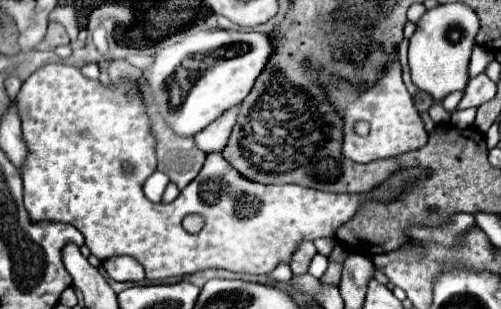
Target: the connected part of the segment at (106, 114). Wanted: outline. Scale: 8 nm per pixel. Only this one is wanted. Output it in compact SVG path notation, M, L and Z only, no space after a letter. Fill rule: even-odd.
M48 63L24 81L16 103L22 115L22 137L28 147L22 179L24 205L30 219L62 221L74 225L84 235L92 255L102 261L116 255L130 255L144 267L148 281L192 275L206 269L228 269L256 275L270 273L280 261L290 261L296 245L302 239L334 239L336 231L346 221L350 221L368 201L396 201L410 183L422 181L430 175L430 169L422 167L400 169L368 193L338 195L306 189L300 185L252 183L242 177L228 161L224 161L222 155L208 155L198 179L182 189L176 201L152 203L142 193L142 183L156 171L156 139L152 135L152 123L146 113L144 99L134 79L120 79L118 83L102 85L100 81L84 77L82 71L74 65ZM124 161L132 163L134 169L130 173L122 171ZM192 213L202 215L206 221L202 231L196 235L182 229L182 219Z

